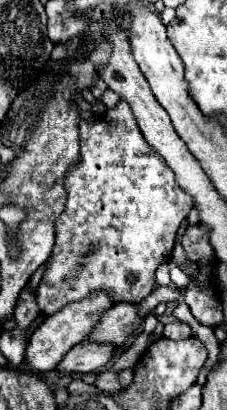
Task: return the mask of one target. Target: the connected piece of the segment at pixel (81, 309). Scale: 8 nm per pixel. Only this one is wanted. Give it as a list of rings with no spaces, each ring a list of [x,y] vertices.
[[[93,294],[87,300],[69,304],[67,308],[61,308],[57,314],[45,318],[35,332],[31,334],[29,340],[29,350],[25,354],[25,364],[31,372],[49,372],[55,370],[57,362],[63,358],[65,352],[69,352],[75,344],[79,344],[95,326],[95,322],[99,320],[99,316],[111,308],[111,300],[105,294]]]

